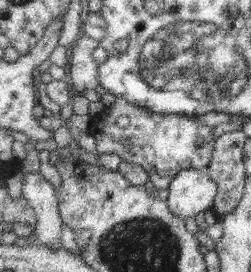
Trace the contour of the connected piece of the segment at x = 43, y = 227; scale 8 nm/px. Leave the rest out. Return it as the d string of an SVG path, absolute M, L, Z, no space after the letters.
M40 173L24 174L22 196L33 206L37 221L33 233L36 244L55 248L62 236L62 219L54 185Z

